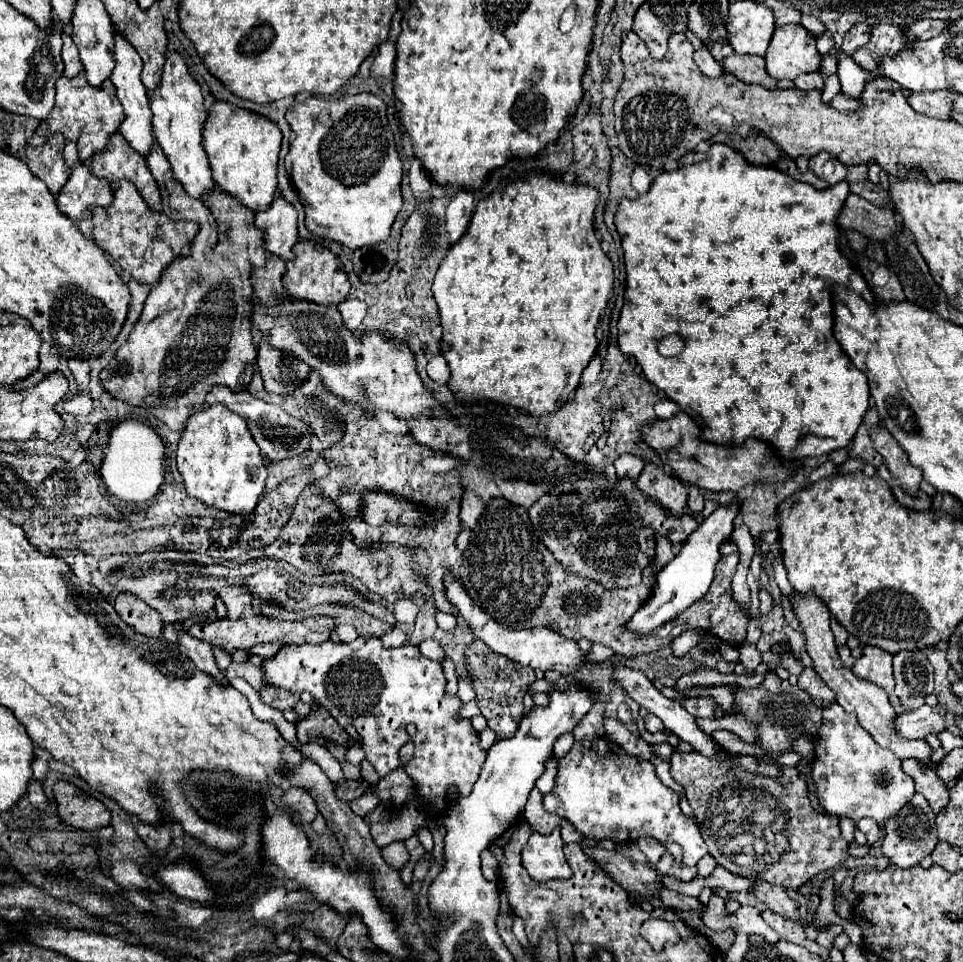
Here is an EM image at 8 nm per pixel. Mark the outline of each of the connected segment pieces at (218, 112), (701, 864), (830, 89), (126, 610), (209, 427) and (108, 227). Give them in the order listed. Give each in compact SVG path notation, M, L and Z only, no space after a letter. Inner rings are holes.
M216 99L208 111L202 135L202 145L208 153L216 185L254 211L268 209L278 185L276 167L282 141L282 131L278 125L274 125L268 117Z
M704 855L704 857L698 861L698 865L696 865L696 869L698 869L698 873L700 873L702 877L708 877L714 867L716 867L716 861L714 861L712 855Z
M826 75L824 77L824 89L822 89L822 101L824 103L830 103L832 97L840 91L840 81L838 81L838 75Z
M120 593L114 599L114 607L118 609L118 615L134 627L138 633L146 633L150 637L162 635L162 619L158 617L158 611L152 609L148 603L138 599L132 593Z
M212 405L190 415L176 455L178 471L182 473L190 497L240 515L252 513L258 505L266 481L262 453L252 439L246 421L236 413L230 413L226 405Z
M122 179L114 191L114 203L106 209L94 207L94 239L96 243L110 251L110 255L120 263L124 271L128 271L136 281L156 283L162 269L172 263L178 255L190 253L190 241L198 233L196 221L172 221L160 211L152 211L134 183Z

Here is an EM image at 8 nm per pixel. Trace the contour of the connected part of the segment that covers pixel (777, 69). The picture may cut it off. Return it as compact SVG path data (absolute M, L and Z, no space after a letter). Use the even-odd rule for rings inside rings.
M790 23L774 31L774 39L770 41L770 49L764 59L766 59L766 71L774 79L796 79L802 73L820 71L822 63L822 55L816 49L816 37L798 23Z

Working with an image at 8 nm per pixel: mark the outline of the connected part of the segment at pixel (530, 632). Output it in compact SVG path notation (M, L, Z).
M446 575L446 597L452 601L452 605L462 613L464 621L470 625L472 633L476 635L476 639L484 641L486 645L490 645L490 649L494 649L496 653L502 653L506 657L510 657L512 661L518 661L520 665L532 667L532 669L554 669L558 673L576 673L578 667L582 663L586 663L584 653L578 649L576 641L570 641L562 635L558 635L552 629L546 627L534 627L534 629L522 629L522 631L514 631L514 629L506 629L500 623L496 623L488 613L484 613L466 593L466 589L460 585L460 581L456 581L454 577Z

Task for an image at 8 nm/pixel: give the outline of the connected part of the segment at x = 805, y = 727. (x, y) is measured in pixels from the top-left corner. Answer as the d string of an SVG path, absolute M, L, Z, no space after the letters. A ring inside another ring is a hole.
M768 671L764 675L764 683L760 687L736 687L734 711L756 723L756 745L774 755L792 751L792 743L802 735L816 737L822 725L822 709L812 701L812 697L806 691L790 685L788 681L780 681L780 677L774 671Z

